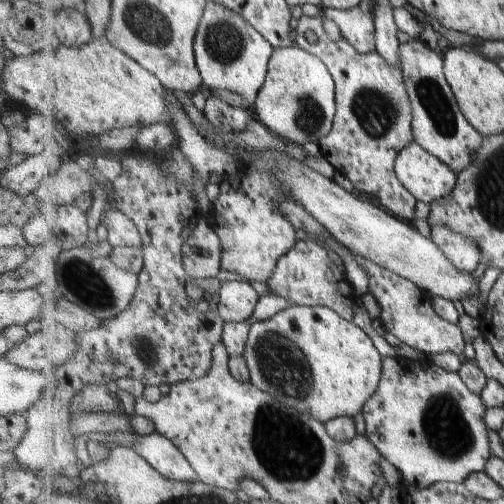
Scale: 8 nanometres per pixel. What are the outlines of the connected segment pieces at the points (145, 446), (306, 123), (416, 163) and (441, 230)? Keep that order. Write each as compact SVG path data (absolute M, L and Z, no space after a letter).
M155 430L153 433L141 435L132 446L157 472L179 482L197 482L197 472L187 457L169 440L168 436Z
M299 44L278 48L270 60L266 83L254 104L254 115L285 140L306 145L331 134L336 115L336 86L330 68Z
M417 141L402 150L395 172L417 200L429 205L451 196L458 183L458 174Z
M433 226L431 237L459 270L473 272L481 264L483 254L475 240L469 240L447 226Z

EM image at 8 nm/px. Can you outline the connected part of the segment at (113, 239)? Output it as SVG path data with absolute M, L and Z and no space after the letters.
M106 207L101 216L103 224L108 231L108 242L114 247L144 246L141 232L134 220L131 220L124 212Z

